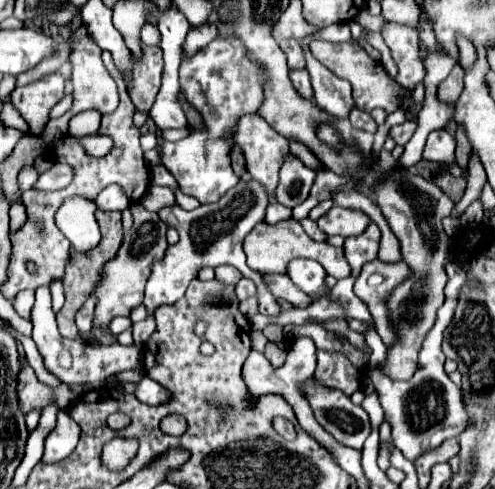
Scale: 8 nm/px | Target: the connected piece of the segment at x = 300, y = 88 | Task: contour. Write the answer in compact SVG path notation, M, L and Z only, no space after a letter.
M294 69L290 71L290 81L294 85L294 89L304 97L304 99L312 99L312 85L310 85L310 77L306 69Z

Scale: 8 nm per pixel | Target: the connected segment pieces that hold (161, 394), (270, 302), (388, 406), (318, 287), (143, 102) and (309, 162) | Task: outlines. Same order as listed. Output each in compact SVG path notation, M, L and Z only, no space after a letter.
M144 377L142 381L136 383L136 391L134 391L136 399L142 401L142 403L148 403L148 405L160 405L164 401L168 401L168 391L158 385L156 381Z
M240 181L236 187L232 187L218 203L200 205L194 211L184 211L178 205L170 209L162 209L158 215L168 225L174 227L180 233L180 241L172 247L168 247L162 261L156 261L152 267L152 275L146 283L146 295L144 303L148 317L133 325L134 345L143 347L150 335L156 328L154 311L160 305L172 305L176 303L184 293L190 281L196 277L196 271L200 267L218 267L218 265L234 265L244 277L252 279L257 286L258 311L266 316L278 316L282 309L276 302L275 297L270 293L262 279L260 272L248 269L246 257L242 251L244 237L252 231L256 223L260 223L266 217L266 207L270 203L270 197L266 189L258 181Z
M448 263L446 273L450 277L446 285L446 301L438 309L436 325L430 329L430 333L424 339L422 351L418 355L418 369L414 377L410 381L394 381L386 377L378 367L370 369L370 379L378 391L380 403L384 407L384 415L392 423L392 441L410 461L414 461L420 453L428 449L436 449L436 445L440 445L442 441L460 435L470 423L470 417L464 407L462 389L456 383L452 383L452 379L444 371L444 359L442 359L442 349L440 349L442 333L454 315L458 291L466 281L466 273L456 263Z
M294 259L288 263L288 277L292 279L292 283L302 289L304 293L312 295L312 297L322 297L328 295L330 289L324 285L324 277L326 271L322 269L320 263L312 261L312 259Z
M142 45L144 49L144 57L140 61L132 61L132 71L134 71L134 81L128 89L130 97L132 97L132 103L136 105L138 111L148 111L152 107L152 101L156 99L156 93L160 89L160 77L162 77L162 53L160 53L160 47L146 47Z
M290 141L290 153L294 155L294 157L298 157L306 167L310 167L312 171L318 171L322 165L320 165L320 161L314 157L314 153L306 147L306 145L302 145L302 143L298 143L298 141Z

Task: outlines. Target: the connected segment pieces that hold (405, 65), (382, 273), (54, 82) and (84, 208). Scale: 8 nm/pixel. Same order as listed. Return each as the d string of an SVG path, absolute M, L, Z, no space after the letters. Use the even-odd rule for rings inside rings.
M398 23L382 25L382 39L392 51L398 75L394 77L404 89L414 89L424 79L424 67L418 57L418 31Z
M374 259L372 263L366 263L360 269L354 283L354 293L368 305L376 331L382 337L386 347L398 341L396 327L390 321L390 311L386 305L388 293L392 293L404 281L404 277L408 277L408 271L410 267L404 261L382 263L380 259Z
M52 73L44 81L38 79L30 85L14 89L12 105L28 123L32 135L42 135L52 107L64 97L64 83L66 79L62 75Z
M80 197L67 198L58 213L56 225L68 237L74 251L88 251L100 241L100 231L96 225L96 203L92 199Z

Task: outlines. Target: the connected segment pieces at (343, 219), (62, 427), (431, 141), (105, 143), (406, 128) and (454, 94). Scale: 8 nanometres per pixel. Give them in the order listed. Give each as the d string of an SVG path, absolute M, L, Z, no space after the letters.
M334 205L324 217L318 219L318 227L328 235L360 235L370 225L370 219L366 213L356 209L344 209Z
M64 411L58 413L56 429L46 437L46 449L42 461L56 463L66 459L78 445L78 437L80 437L80 427L76 425L76 421L72 421L72 417L68 417L68 413Z
M440 129L440 131L432 131L428 135L422 157L428 159L428 161L438 161L442 165L452 165L452 175L454 177L466 177L468 173L458 167L454 149L456 149L456 141L452 139L452 135L446 133L444 129Z
M86 135L80 139L84 151L90 155L90 157L104 157L112 151L112 139L106 137L106 135Z
M404 121L404 123L394 125L394 127L390 129L390 137L396 141L396 145L406 145L406 143L410 141L410 137L412 137L414 131L416 131L416 123Z
M456 65L448 77L438 86L438 98L441 101L456 102L462 93L464 71Z

